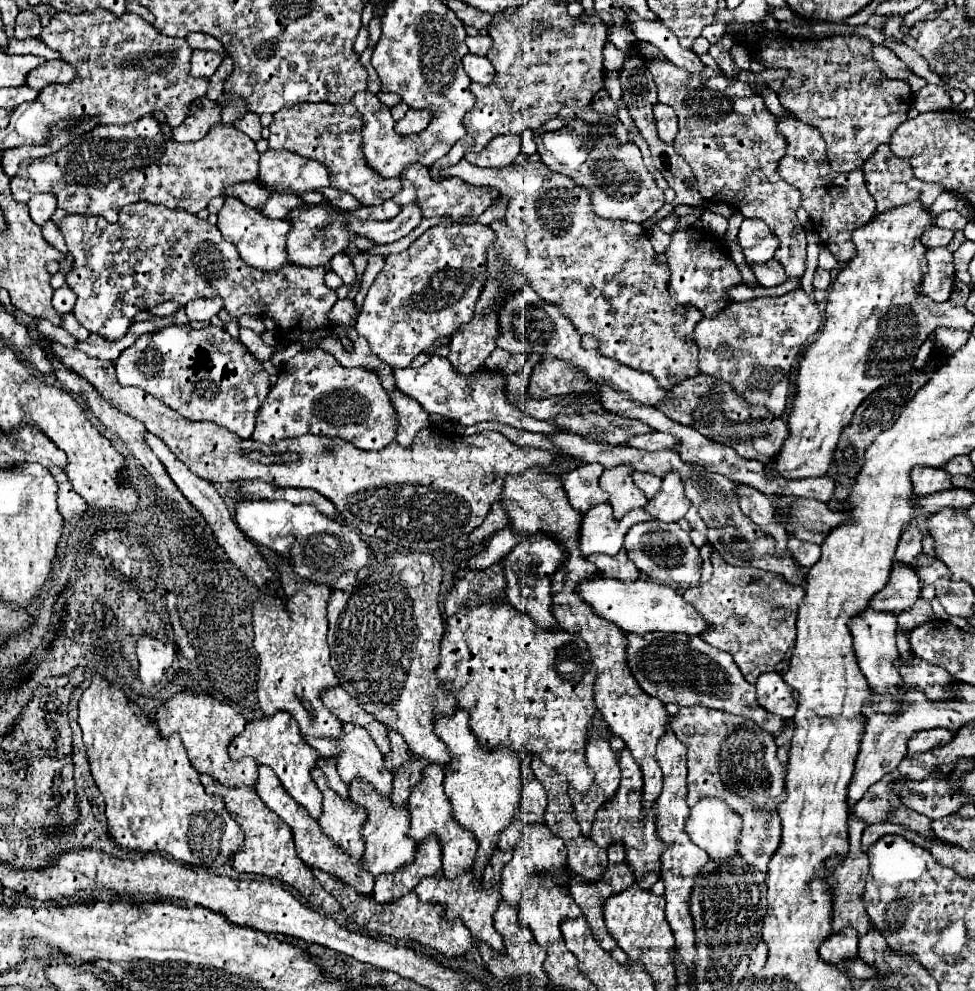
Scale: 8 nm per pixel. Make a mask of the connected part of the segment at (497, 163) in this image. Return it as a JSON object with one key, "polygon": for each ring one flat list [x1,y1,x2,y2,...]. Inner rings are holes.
{"polygon":[[501,135,497,139,491,139,489,147,485,147,483,151,467,153,465,159,477,167,505,167,511,165,519,153,521,153,521,137]]}

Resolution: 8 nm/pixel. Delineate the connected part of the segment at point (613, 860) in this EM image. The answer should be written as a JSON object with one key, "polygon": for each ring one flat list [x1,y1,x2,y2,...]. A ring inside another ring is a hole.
{"polygon":[[615,843,609,847,609,863,611,863,611,869,617,865,617,863,623,863,625,859,625,849,621,847,621,843]]}

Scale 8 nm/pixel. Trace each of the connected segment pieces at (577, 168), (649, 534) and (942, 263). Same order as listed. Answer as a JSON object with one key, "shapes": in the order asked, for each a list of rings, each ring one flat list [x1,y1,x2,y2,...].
{"shapes":[[[569,129,535,135,537,153,541,161,557,173,569,175,575,183,589,187,593,195,593,211,605,219,627,219,643,223,665,205,665,195,657,187,653,175,645,169,643,157,637,145,623,145,617,137,607,135,605,139,585,143]],[[645,521,633,525,625,535,625,551,639,571,647,573,651,579,661,583,685,583,699,585,701,577,701,557,699,549,691,543,689,533,685,533,677,523,657,523]],[[929,249,927,261,929,271,921,283,921,293,933,299,935,303,943,303,949,299,955,281,953,255,947,249]]]}

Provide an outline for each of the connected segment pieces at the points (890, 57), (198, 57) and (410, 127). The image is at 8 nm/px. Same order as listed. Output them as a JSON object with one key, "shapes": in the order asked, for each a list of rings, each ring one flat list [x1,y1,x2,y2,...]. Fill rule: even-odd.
{"shapes":[[[873,45,873,61,875,61,877,69,883,75,887,75,887,79,905,79,905,81,909,81,909,85,913,87,913,93,917,93,925,85,925,81,921,77,907,71,907,65,891,49,887,49,883,45]],[[195,49,191,57,191,75,207,79,217,71,219,65,221,65,221,57,217,53]],[[409,109,405,113,405,117,397,121,395,129,397,129,397,133,403,133,403,135,421,133,423,129,427,129,431,119,433,119,433,111,429,111,429,109]]]}

